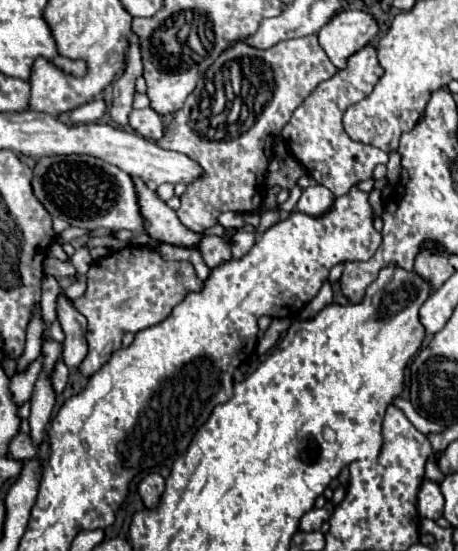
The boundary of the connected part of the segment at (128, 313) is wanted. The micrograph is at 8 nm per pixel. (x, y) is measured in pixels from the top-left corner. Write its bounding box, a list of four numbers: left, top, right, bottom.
[75,246,203,376]

